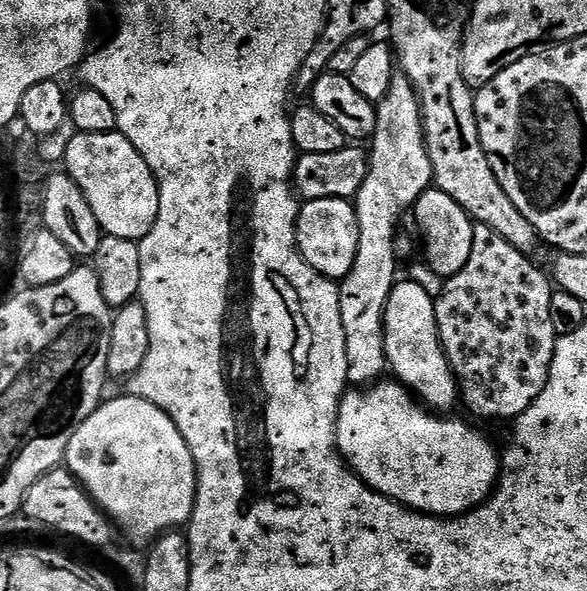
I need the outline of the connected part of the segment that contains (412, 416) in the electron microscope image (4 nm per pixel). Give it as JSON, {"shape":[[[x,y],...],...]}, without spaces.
{"shape":[[[381,380],[365,389],[349,388],[341,398],[341,407],[337,413],[337,449],[341,451],[341,457],[349,463],[349,469],[354,470],[372,490],[378,490],[384,498],[392,502],[398,502],[401,506],[407,506],[418,514],[432,514],[434,516],[456,516],[467,514],[476,510],[489,499],[490,494],[497,489],[497,483],[501,477],[501,459],[499,450],[496,450],[479,431],[465,422],[460,422],[453,416],[442,416],[432,409],[426,408],[410,391],[406,390],[396,380]]]}

